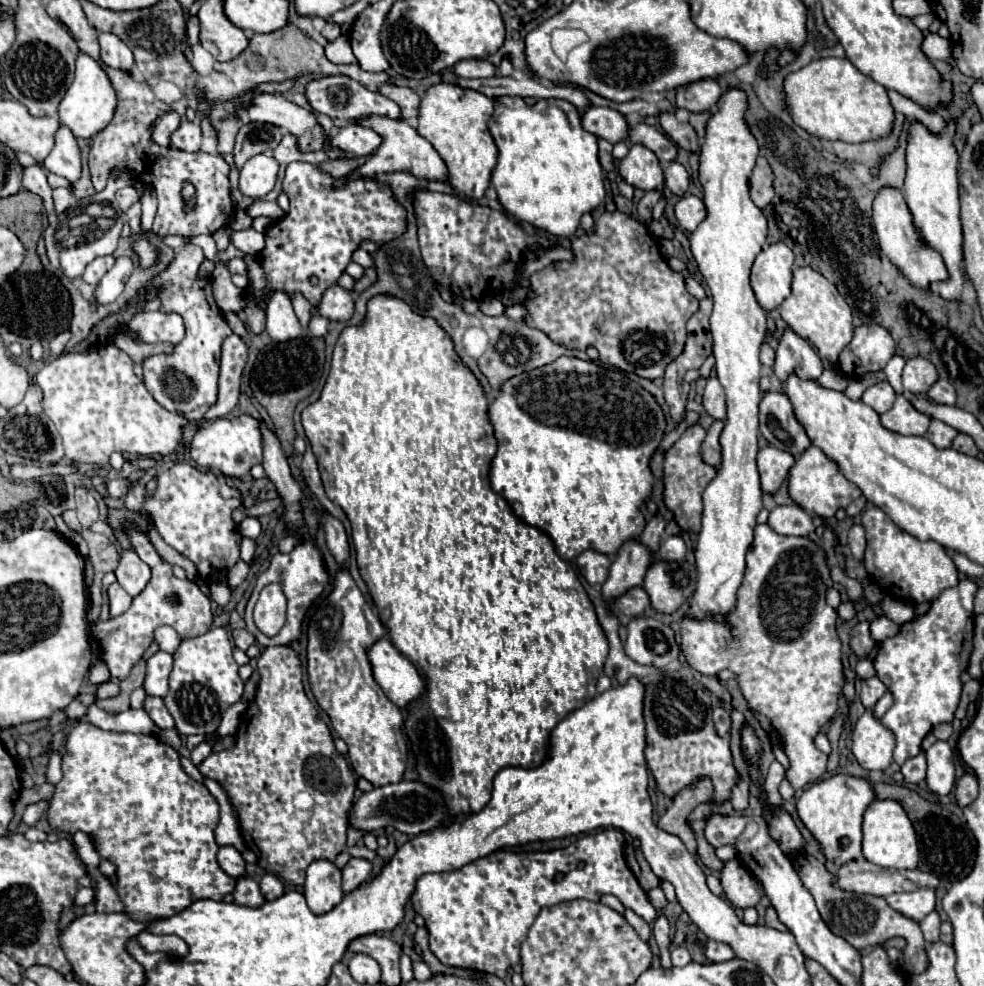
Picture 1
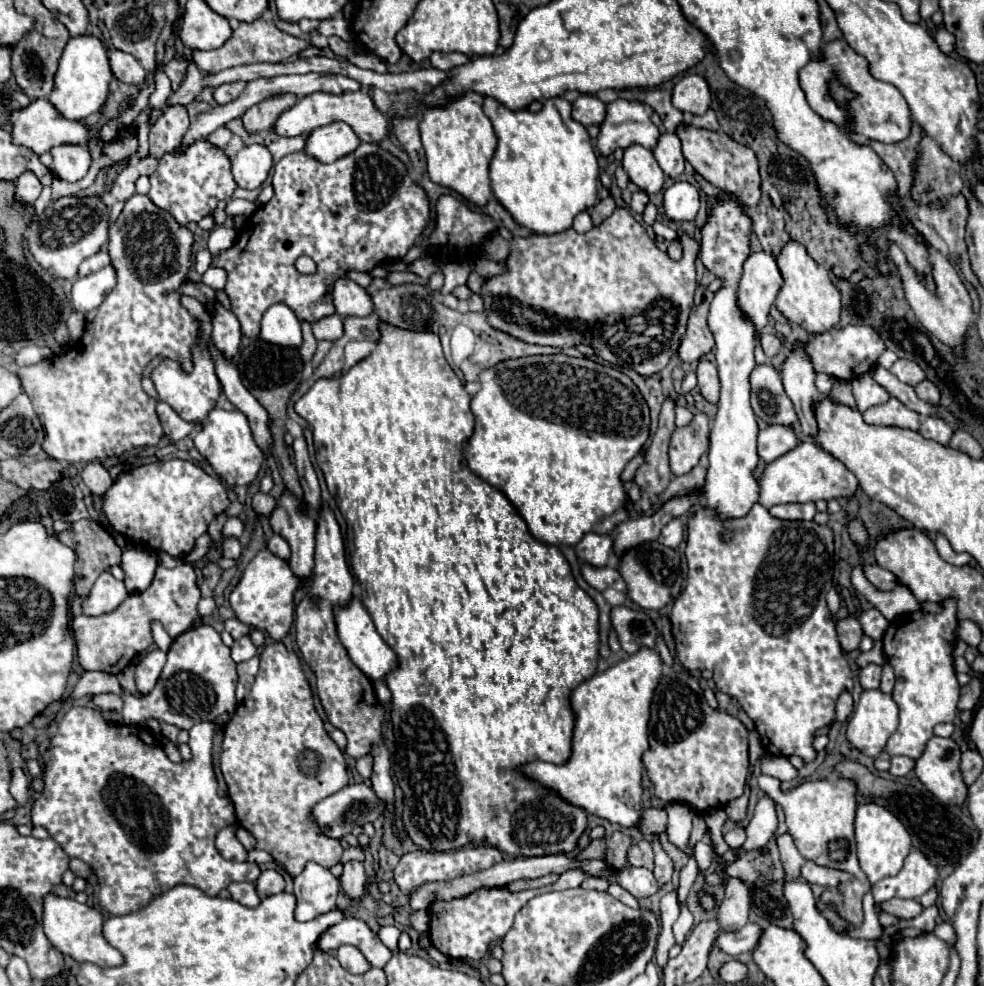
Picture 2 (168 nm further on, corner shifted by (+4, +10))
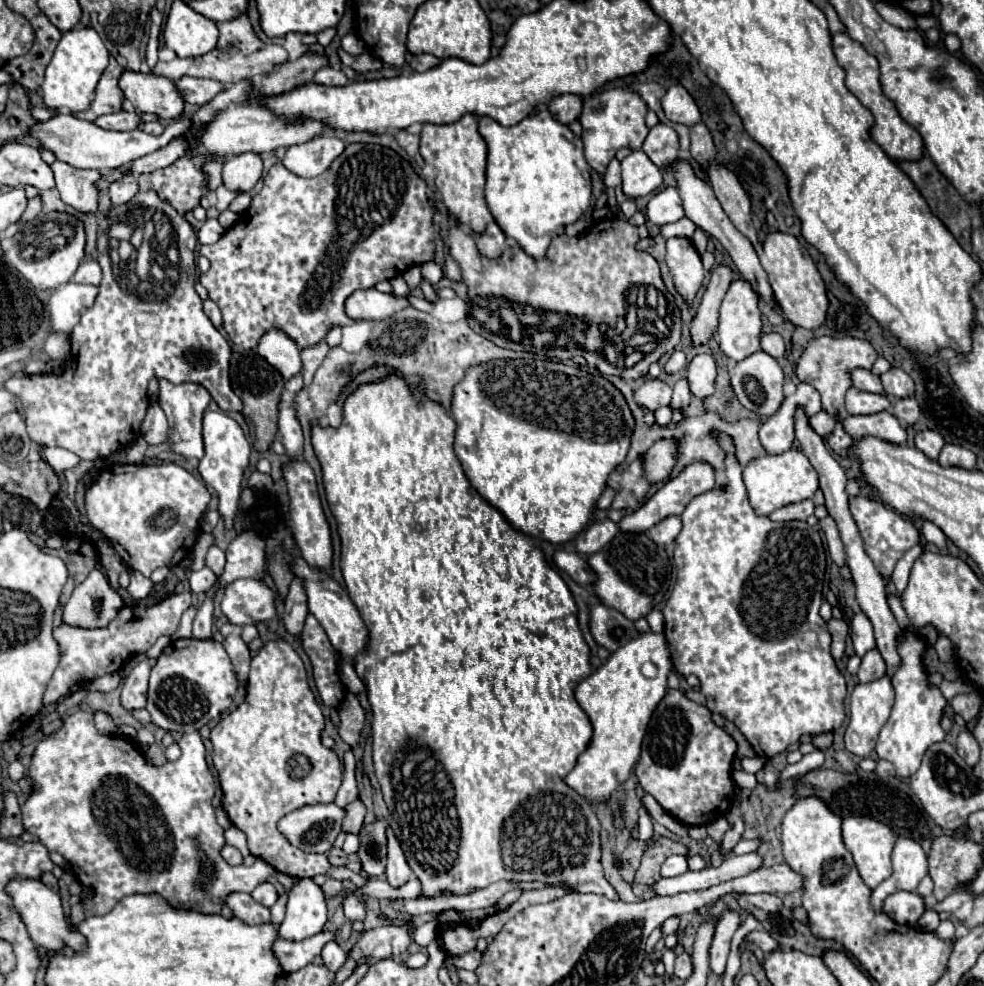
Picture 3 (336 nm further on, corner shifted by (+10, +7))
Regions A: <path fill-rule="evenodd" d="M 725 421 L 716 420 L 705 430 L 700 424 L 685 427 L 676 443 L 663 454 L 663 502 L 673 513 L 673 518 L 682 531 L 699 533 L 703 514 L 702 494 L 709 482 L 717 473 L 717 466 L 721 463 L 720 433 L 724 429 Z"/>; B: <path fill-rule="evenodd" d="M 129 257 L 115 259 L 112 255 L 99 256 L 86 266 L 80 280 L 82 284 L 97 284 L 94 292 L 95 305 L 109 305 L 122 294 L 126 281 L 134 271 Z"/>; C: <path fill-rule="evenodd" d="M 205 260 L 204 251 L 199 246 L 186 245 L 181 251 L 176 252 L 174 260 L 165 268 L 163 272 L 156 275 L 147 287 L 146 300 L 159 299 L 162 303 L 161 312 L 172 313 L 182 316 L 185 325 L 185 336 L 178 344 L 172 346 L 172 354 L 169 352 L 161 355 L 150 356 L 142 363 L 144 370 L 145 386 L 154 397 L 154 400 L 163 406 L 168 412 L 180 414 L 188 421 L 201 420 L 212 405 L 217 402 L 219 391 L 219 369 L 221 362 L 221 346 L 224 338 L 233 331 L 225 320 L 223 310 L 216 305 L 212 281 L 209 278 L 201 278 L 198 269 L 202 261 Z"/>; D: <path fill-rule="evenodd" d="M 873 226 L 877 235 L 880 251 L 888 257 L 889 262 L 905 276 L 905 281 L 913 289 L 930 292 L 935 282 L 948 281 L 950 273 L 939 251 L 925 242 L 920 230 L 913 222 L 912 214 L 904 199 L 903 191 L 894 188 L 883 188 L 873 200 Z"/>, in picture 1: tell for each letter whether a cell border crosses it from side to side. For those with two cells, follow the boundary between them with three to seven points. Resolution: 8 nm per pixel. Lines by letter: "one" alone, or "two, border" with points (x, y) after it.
A: two, border (707, 430), (700, 443), (699, 456), (705, 463), (716, 467)
B: two, border (115, 259), (113, 264), (97, 282), (98, 284)
C: one
D: one

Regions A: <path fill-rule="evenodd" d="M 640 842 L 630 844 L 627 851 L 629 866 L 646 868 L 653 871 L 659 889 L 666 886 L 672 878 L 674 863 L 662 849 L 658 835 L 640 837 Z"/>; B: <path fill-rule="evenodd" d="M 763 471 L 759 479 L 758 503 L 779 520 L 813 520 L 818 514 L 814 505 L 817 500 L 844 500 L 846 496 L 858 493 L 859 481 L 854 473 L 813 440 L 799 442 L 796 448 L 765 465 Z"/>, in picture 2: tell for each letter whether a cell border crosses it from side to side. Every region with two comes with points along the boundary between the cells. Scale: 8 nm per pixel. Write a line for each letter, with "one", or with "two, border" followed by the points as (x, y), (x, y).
A: two, border (650, 838), (654, 854), (653, 870)
B: two, border (814, 502), (776, 503), (769, 509)

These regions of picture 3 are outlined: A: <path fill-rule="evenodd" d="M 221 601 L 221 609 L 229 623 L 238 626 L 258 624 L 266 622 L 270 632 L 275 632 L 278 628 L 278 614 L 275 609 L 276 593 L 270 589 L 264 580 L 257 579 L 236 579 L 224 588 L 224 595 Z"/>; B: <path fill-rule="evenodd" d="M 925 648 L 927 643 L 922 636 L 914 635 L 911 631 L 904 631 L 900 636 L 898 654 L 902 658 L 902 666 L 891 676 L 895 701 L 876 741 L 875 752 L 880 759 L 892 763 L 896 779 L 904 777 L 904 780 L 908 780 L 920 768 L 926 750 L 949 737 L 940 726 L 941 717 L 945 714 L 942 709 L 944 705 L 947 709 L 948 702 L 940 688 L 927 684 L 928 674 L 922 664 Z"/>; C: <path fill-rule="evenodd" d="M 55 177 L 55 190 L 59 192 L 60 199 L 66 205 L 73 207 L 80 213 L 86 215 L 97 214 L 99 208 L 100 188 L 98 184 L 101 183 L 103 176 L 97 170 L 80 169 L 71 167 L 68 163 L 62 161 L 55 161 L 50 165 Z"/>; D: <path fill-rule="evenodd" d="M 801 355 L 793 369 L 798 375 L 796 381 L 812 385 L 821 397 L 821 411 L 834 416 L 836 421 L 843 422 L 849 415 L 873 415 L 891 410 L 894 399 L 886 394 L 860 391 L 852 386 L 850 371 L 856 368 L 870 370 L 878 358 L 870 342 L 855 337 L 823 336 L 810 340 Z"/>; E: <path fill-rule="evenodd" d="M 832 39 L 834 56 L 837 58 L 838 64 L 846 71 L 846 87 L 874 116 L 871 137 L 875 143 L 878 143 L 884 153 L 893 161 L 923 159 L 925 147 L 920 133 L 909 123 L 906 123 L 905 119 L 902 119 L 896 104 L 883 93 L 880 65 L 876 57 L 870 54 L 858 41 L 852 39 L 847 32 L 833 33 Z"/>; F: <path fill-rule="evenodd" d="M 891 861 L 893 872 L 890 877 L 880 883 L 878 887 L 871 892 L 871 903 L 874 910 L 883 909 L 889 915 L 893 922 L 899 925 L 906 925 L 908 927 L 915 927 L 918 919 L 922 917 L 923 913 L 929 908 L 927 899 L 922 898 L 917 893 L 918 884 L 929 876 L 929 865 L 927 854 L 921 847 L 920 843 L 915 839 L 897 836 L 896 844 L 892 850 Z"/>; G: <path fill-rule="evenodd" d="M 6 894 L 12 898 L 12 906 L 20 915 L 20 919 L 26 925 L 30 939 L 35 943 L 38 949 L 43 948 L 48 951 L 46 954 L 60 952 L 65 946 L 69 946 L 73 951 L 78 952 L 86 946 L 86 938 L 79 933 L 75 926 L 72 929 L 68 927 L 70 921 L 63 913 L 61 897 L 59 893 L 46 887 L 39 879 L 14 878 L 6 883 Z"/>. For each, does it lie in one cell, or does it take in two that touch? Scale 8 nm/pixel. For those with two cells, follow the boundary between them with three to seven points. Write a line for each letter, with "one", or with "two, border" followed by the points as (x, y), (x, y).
A: one
B: one
C: one
D: two, border (853, 386), (844, 396), (844, 408), (849, 414)
E: one
F: two, border (916, 892), (896, 890), (882, 902), (883, 908)
G: one

